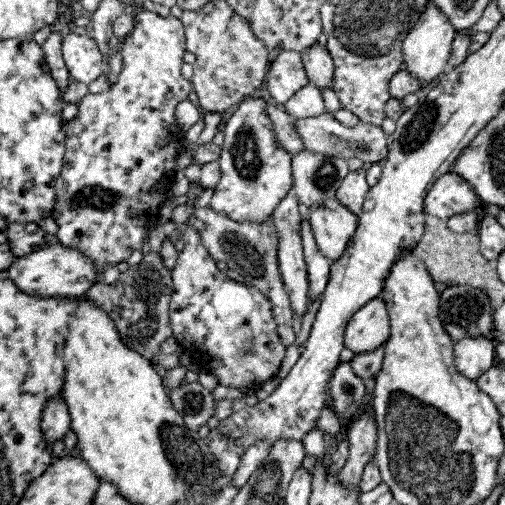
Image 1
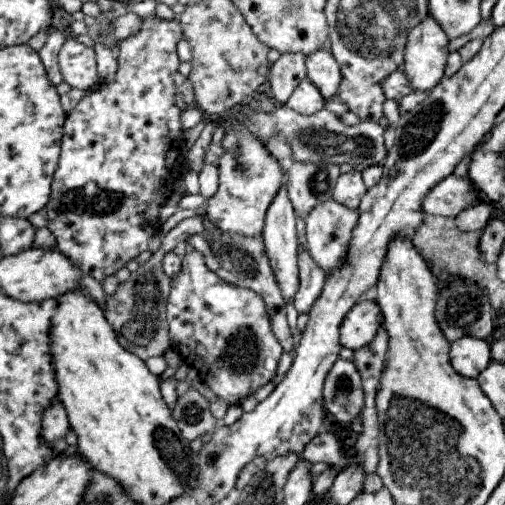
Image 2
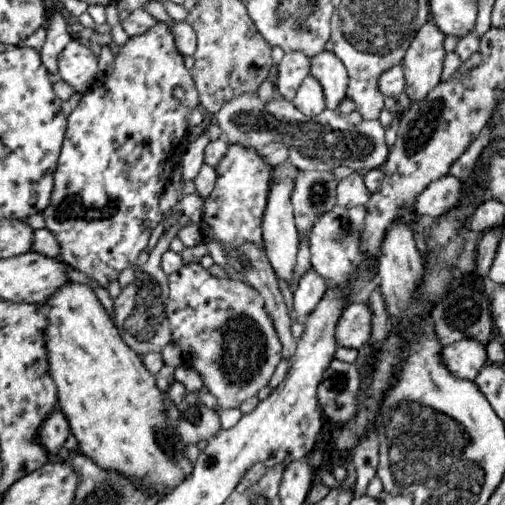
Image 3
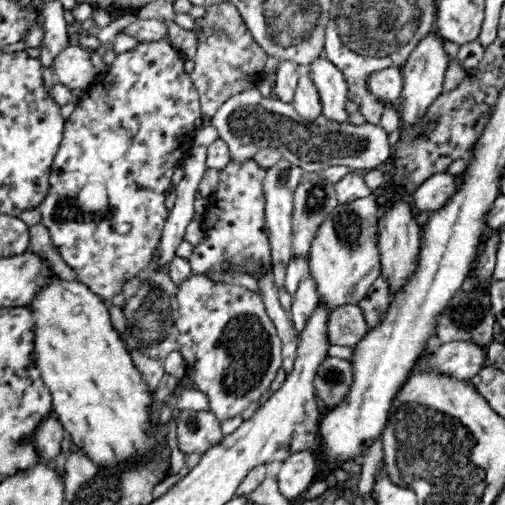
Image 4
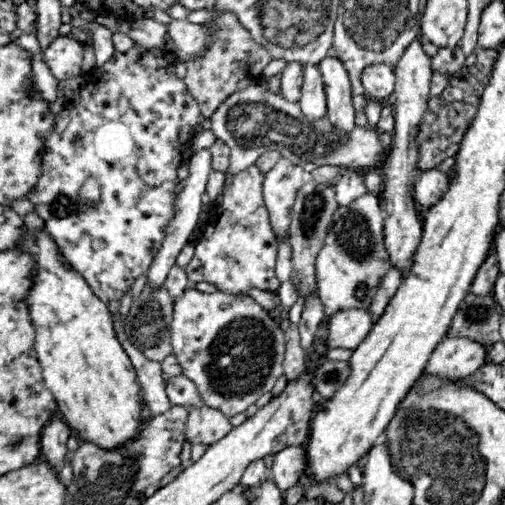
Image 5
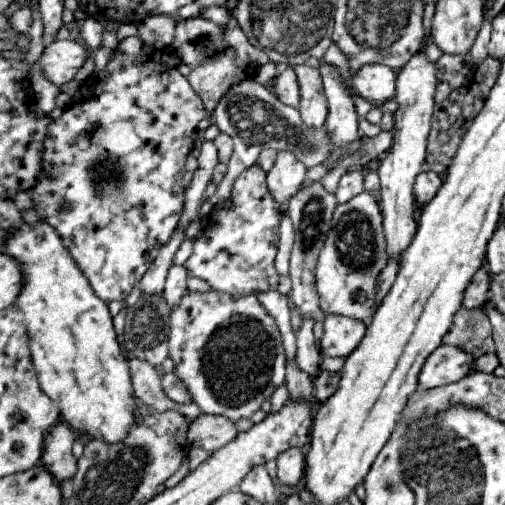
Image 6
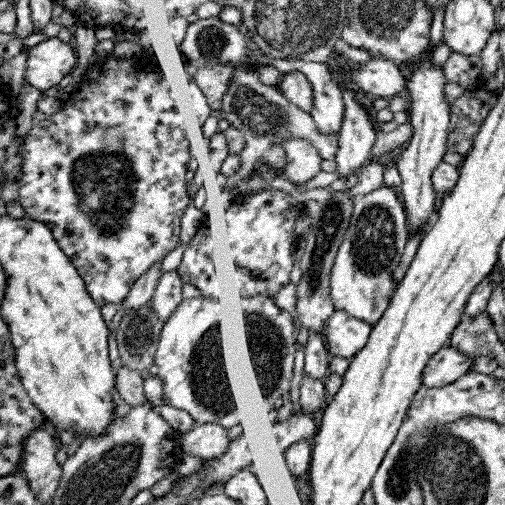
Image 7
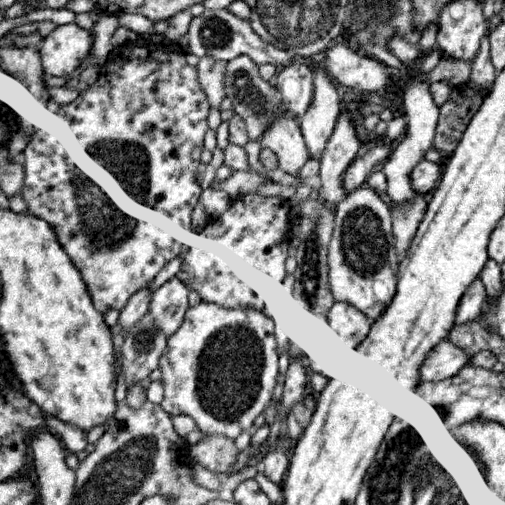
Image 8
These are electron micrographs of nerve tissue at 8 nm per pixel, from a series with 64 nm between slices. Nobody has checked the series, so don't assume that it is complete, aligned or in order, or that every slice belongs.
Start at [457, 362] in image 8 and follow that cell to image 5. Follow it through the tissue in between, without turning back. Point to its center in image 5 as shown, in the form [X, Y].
[454, 359]

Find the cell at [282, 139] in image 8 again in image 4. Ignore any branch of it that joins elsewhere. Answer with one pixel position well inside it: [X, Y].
[280, 181]

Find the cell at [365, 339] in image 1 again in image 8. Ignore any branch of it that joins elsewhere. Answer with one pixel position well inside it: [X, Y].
[347, 326]

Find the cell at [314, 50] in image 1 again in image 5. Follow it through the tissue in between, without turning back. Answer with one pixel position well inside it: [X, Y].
[338, 96]

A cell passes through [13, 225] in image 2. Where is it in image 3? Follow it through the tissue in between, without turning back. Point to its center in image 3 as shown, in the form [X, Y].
[10, 238]

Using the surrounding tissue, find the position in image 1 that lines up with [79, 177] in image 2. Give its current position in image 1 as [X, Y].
[81, 177]

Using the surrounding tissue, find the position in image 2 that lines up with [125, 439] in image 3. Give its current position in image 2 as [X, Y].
[126, 438]

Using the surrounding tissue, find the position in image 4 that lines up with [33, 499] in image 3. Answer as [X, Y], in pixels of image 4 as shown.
[26, 497]

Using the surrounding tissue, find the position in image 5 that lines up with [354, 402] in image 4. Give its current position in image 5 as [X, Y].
[354, 400]

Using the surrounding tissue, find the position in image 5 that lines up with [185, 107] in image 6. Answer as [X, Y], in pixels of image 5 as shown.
[182, 111]

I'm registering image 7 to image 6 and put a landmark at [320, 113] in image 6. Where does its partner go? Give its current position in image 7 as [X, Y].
[332, 110]

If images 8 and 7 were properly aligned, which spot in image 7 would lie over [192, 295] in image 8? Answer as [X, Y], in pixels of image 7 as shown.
[188, 293]

